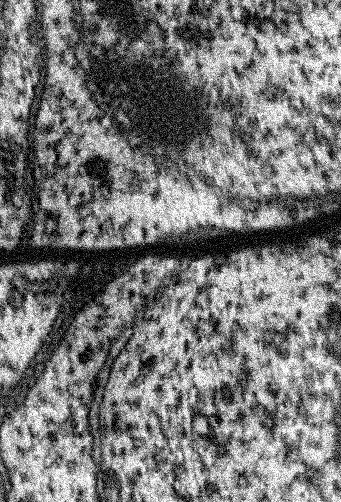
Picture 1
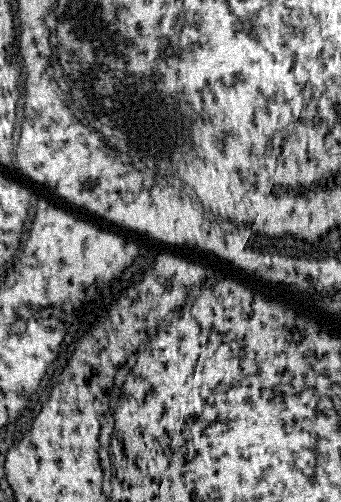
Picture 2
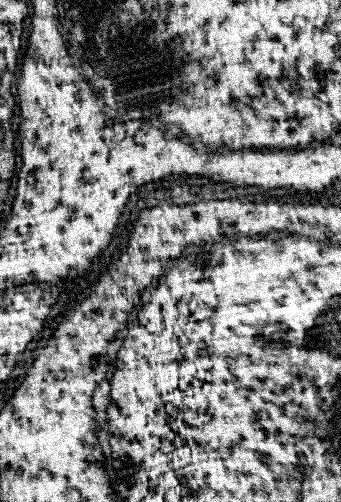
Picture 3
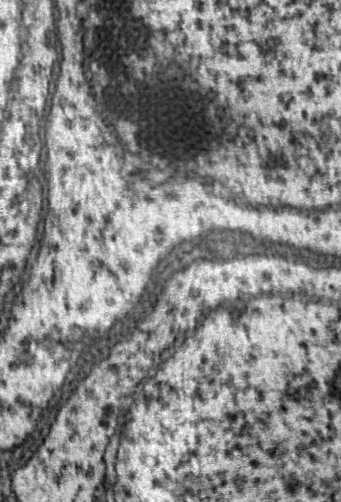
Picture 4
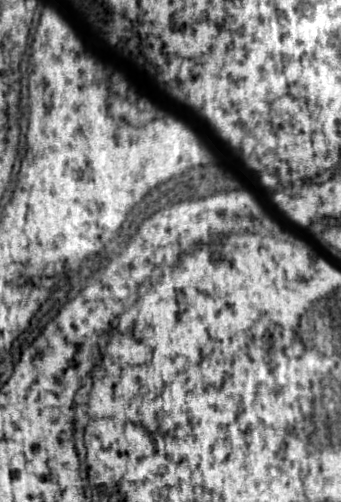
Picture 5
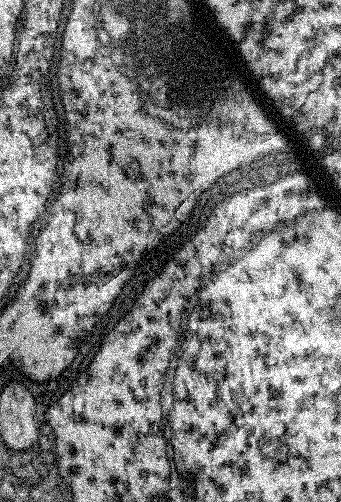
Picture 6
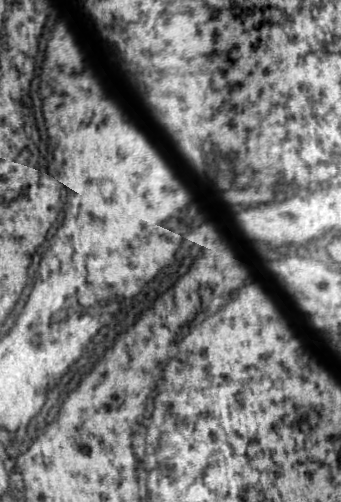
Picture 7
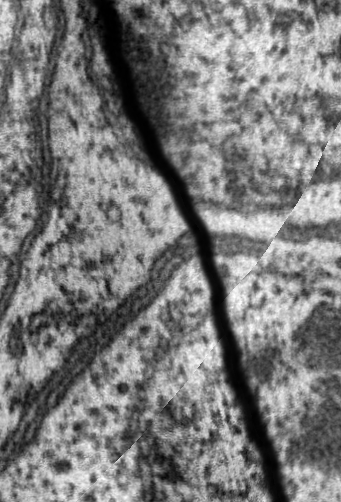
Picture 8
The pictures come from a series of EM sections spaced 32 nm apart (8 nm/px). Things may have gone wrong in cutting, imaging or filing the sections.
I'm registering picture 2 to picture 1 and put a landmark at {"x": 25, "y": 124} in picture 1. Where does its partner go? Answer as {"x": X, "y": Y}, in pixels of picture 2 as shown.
{"x": 10, "y": 147}

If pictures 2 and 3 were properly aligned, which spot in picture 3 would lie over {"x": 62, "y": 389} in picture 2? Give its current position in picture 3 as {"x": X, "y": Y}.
{"x": 47, "y": 357}

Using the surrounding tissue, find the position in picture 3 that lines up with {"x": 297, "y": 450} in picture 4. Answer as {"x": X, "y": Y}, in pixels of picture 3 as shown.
{"x": 263, "y": 396}

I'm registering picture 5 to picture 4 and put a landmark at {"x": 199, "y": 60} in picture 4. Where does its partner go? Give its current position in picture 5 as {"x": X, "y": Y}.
{"x": 155, "y": 38}

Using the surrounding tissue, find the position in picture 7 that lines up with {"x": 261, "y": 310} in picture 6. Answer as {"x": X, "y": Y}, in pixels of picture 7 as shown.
{"x": 236, "y": 357}

